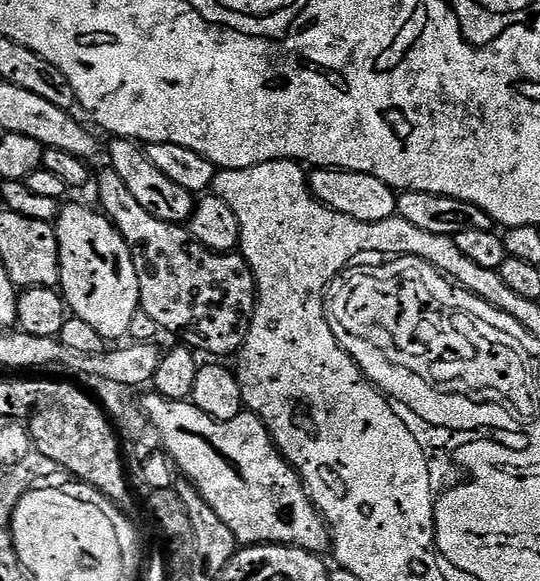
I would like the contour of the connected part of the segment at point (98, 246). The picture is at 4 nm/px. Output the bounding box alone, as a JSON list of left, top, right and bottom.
[55,204,141,342]

